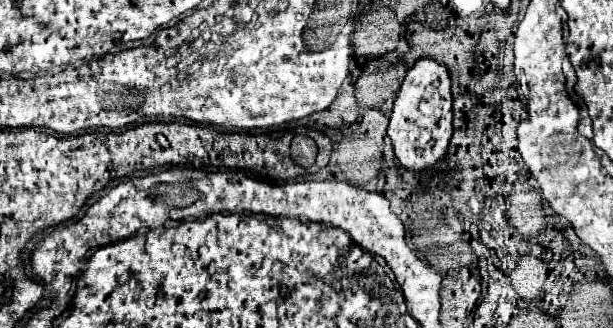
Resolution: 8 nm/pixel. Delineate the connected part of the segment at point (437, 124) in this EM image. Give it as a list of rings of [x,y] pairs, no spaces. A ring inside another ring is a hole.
[[[421,58],[407,72],[401,90],[393,104],[393,114],[387,126],[387,136],[393,142],[395,158],[405,170],[427,170],[443,162],[453,136],[451,80],[445,64]]]

